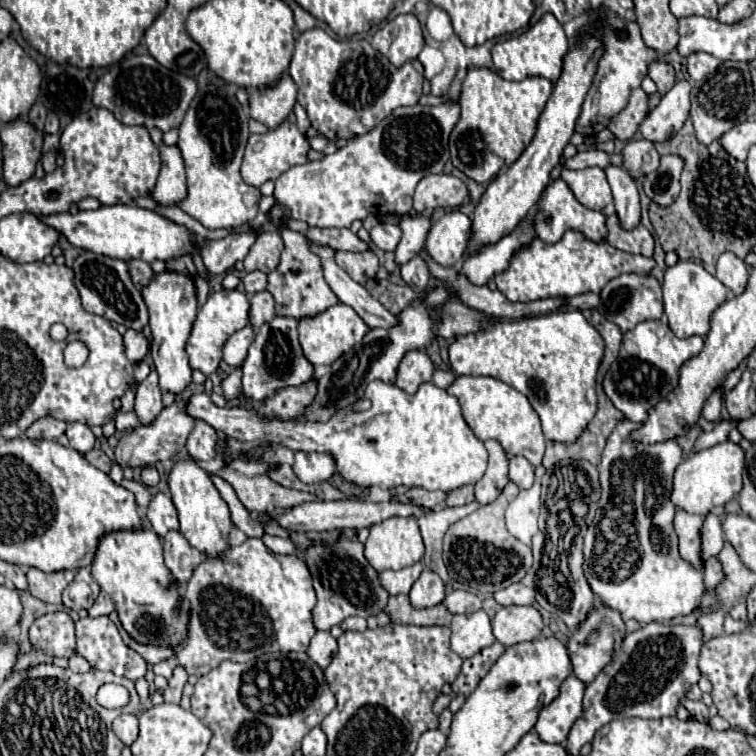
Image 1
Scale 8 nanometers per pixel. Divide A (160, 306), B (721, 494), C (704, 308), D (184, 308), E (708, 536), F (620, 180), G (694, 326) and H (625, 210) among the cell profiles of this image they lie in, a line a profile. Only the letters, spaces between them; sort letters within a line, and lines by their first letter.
A D
B
C G
E
F H

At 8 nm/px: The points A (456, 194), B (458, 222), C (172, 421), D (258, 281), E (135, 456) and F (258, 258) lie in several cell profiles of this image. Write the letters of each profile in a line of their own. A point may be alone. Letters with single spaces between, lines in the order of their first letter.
A
B
C E
D
F

